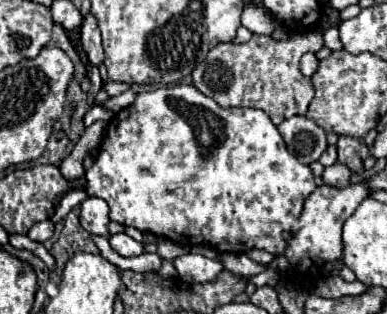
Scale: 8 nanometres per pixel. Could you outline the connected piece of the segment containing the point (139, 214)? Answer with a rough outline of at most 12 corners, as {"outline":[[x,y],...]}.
{"outline":[[137,94],[85,172],[111,220],[285,252],[311,168],[263,110]]}

